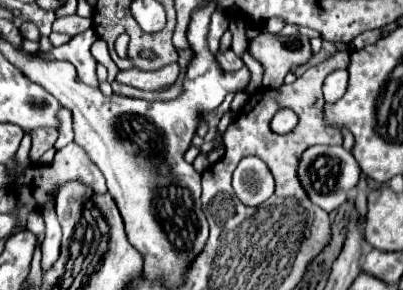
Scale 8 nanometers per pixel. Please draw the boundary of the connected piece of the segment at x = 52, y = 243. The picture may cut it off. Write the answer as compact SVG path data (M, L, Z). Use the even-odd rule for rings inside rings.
M49 206L49 210L43 210L43 218L45 218L45 226L47 226L47 236L45 236L45 242L41 246L41 250L43 250L41 266L43 266L43 270L47 270L47 268L53 266L53 262L59 256L61 226L59 226L59 220L57 220L57 214L55 214L53 206Z

